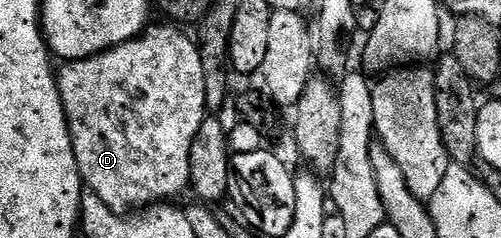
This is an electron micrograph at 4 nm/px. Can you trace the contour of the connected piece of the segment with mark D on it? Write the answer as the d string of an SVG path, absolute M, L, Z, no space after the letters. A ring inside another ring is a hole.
M173 24L165 26L150 25L144 34L138 38L133 38L122 46L116 46L110 50L105 50L101 54L96 54L90 58L84 58L78 62L70 62L60 67L57 74L57 87L63 100L63 108L67 116L69 125L69 135L73 141L73 151L75 160L79 164L82 183L92 193L107 204L107 208L118 212L137 212L150 204L161 204L166 200L173 200L176 194L181 194L190 185L189 173L191 172L191 144L199 132L199 128L207 117L207 107L205 105L205 77L203 76L203 60L197 47L196 41L184 34L184 29Z

